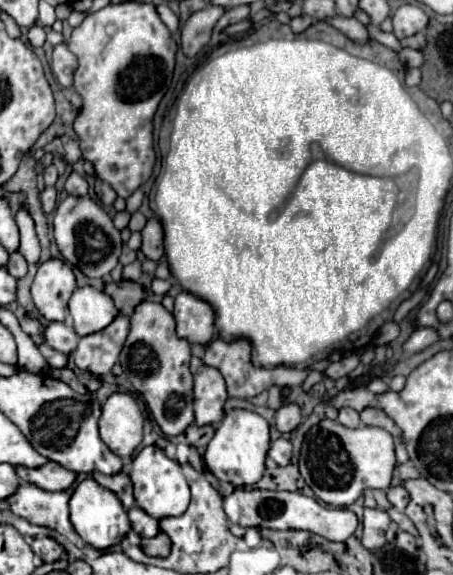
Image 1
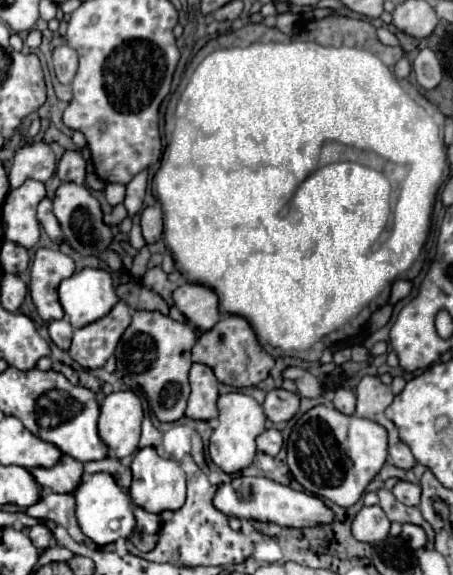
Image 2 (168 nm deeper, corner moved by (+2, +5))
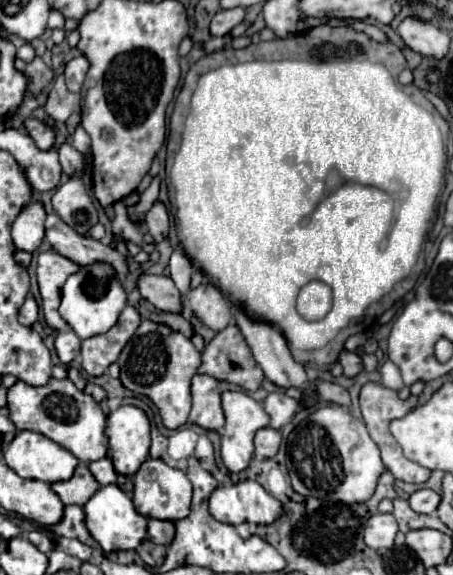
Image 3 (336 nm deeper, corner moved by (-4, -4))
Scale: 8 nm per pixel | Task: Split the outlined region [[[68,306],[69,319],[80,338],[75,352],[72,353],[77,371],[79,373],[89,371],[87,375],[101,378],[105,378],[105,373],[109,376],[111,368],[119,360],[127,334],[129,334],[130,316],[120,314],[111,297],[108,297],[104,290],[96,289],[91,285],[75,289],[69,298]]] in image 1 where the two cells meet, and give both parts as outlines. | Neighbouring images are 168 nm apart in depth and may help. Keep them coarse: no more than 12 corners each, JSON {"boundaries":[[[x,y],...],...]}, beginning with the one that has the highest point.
{"boundaries":[[[91,285],[73,291],[69,319],[80,337],[120,315],[111,297]],[[130,316],[80,337],[77,371],[105,378],[130,331]]]}

